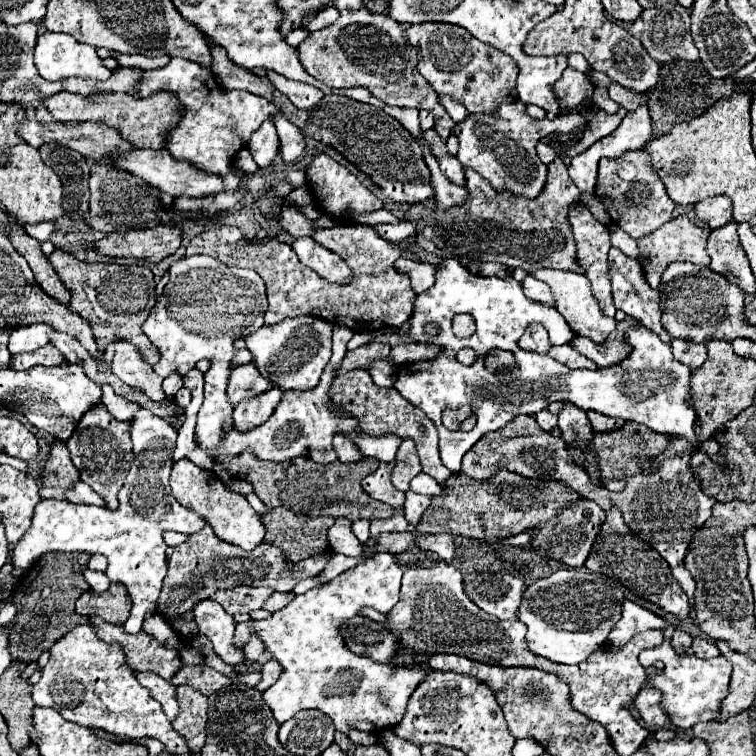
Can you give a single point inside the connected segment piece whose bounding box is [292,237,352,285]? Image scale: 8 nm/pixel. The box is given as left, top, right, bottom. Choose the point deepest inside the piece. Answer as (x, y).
(328, 265)

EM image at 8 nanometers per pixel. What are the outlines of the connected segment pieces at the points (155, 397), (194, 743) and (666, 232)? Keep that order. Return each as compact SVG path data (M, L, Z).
M116 341L116 355L112 361L112 373L130 387L142 389L152 401L162 403L166 393L162 391L162 379L142 359L138 349L128 341Z
M176 685L176 699L180 711L172 721L172 727L186 737L190 753L198 755L206 739L206 697L190 685Z
M686 215L672 219L670 223L666 223L664 227L644 235L638 239L638 249L640 249L640 265L644 271L644 277L648 281L650 287L658 287L660 285L660 277L662 271L672 263L672 261L690 261L694 265L700 267L708 267L710 265L710 257L706 253L706 239L708 239L710 231L708 229L700 229L696 227Z

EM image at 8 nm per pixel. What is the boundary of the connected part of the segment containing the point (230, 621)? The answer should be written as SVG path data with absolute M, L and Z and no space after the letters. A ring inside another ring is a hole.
M204 599L198 601L192 609L194 621L202 635L206 635L212 645L214 653L228 665L238 665L244 661L244 653L234 647L234 617L228 615L216 601Z

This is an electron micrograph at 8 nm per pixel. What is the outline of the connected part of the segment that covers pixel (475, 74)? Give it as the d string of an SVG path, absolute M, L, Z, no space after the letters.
M422 23L422 25L410 25L408 27L408 41L418 49L418 71L424 75L424 79L432 85L436 93L450 95L452 99L458 99L470 113L492 113L498 105L516 101L516 75L518 65L508 57L506 53L500 53L498 49L492 49L490 45L470 37L466 29L446 23Z

